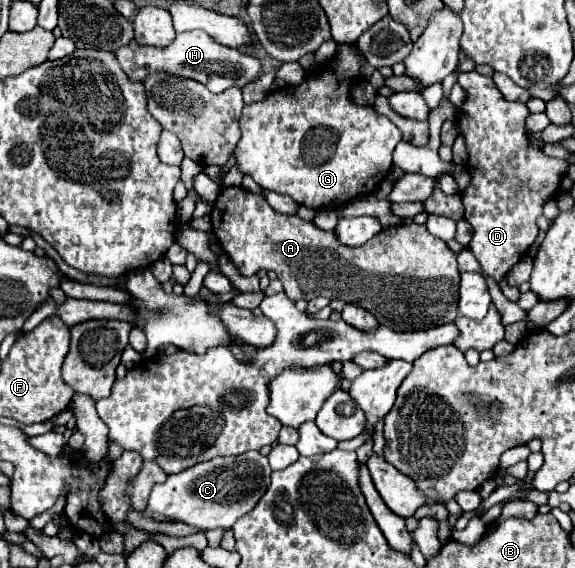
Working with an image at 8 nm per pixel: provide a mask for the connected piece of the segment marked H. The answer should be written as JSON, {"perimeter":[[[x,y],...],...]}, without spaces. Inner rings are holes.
{"perimeter":[[[202,30],[178,34],[174,44],[170,44],[170,48],[140,48],[138,44],[130,42],[130,46],[120,48],[116,52],[116,58],[122,64],[124,72],[130,74],[132,80],[142,82],[148,74],[170,72],[170,74],[176,74],[176,76],[194,78],[194,80],[206,84],[208,90],[212,90],[212,92],[224,92],[230,86],[242,88],[242,86],[250,84],[262,72],[262,64],[260,64],[258,58],[254,58],[252,54],[240,52],[236,48],[216,44]]]}

